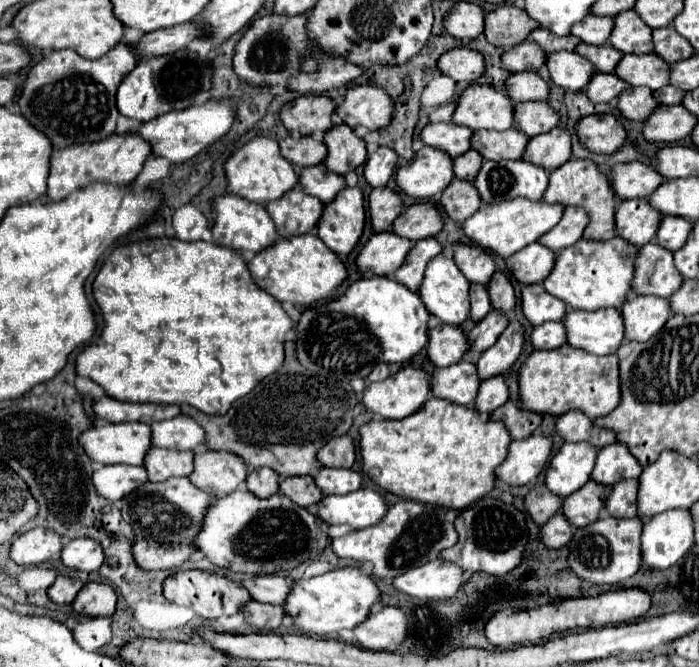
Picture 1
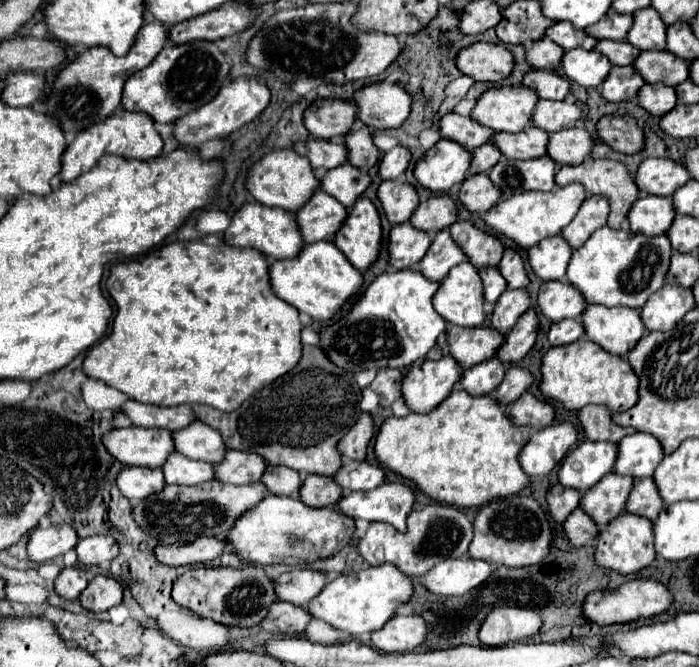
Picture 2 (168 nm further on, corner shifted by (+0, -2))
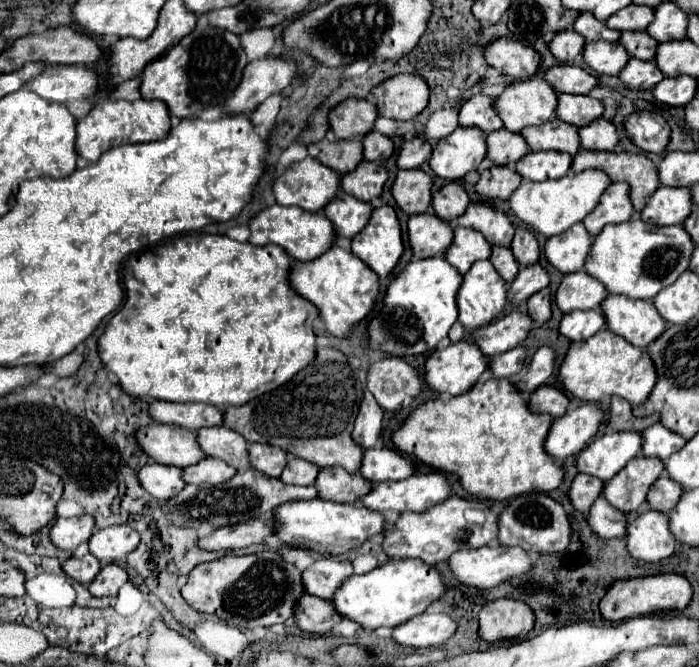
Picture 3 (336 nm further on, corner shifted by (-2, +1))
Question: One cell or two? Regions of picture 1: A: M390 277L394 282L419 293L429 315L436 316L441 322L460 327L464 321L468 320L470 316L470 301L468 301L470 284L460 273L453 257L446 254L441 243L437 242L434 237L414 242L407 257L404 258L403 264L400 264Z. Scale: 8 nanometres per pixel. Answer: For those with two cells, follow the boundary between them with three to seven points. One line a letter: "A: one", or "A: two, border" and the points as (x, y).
A: two, border (444, 252), (437, 253), (426, 264), (420, 286), (416, 291)

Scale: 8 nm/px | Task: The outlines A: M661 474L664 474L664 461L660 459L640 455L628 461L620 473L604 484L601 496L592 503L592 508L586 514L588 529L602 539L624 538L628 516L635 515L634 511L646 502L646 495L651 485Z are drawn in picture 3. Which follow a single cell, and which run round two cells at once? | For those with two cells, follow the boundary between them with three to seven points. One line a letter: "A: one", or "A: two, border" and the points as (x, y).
A: two, border (601, 496), (614, 507), (627, 516)

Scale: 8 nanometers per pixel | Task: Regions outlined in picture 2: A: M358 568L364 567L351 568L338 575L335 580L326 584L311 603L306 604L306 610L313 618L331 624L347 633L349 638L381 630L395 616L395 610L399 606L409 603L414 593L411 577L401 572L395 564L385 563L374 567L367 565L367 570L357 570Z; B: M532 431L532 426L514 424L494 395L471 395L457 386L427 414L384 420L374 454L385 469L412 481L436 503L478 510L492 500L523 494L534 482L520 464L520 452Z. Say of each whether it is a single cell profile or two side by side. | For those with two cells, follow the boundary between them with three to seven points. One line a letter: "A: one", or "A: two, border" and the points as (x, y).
A: one
B: one

